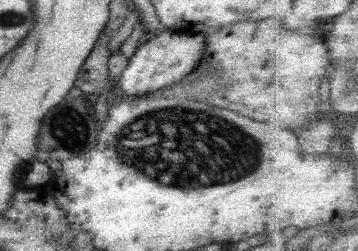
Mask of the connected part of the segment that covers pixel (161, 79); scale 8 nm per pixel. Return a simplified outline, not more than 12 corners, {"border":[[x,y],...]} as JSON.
{"border":[[203,32],[143,38],[115,82],[153,94],[200,64]]}

